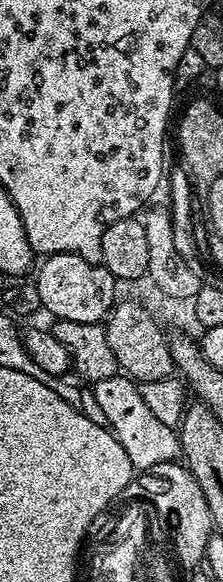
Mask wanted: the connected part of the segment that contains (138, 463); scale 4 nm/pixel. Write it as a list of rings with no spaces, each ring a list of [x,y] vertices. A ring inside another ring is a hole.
[[[117,375],[95,382],[94,389],[96,405],[101,413],[99,416],[106,422],[112,434],[122,441],[122,451],[126,451],[133,470],[143,471],[158,463],[175,461],[181,456],[177,430],[166,427],[166,423],[158,423],[158,418],[150,411],[150,407],[146,407],[146,402],[142,399],[139,384],[132,378]]]

